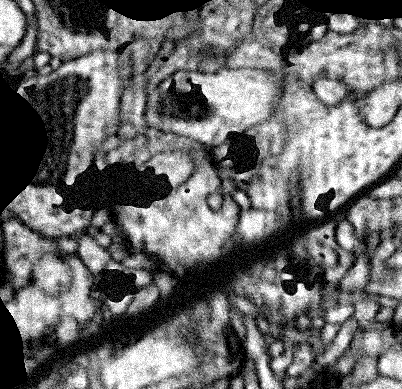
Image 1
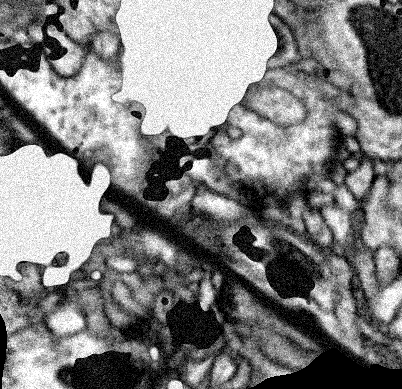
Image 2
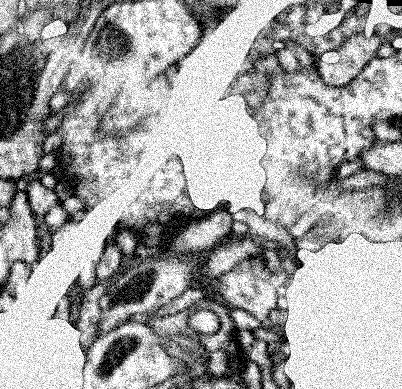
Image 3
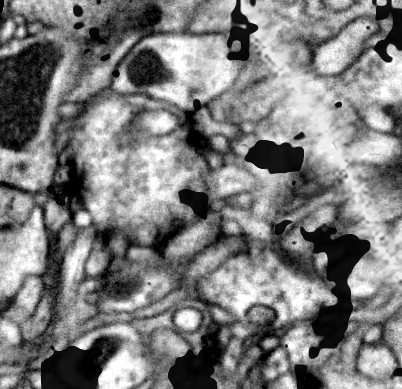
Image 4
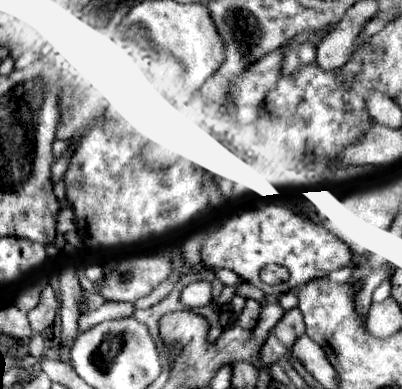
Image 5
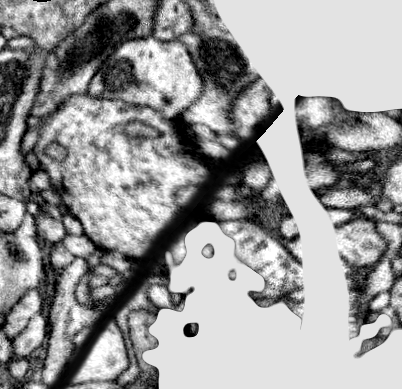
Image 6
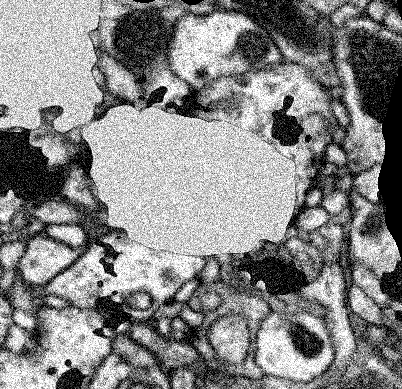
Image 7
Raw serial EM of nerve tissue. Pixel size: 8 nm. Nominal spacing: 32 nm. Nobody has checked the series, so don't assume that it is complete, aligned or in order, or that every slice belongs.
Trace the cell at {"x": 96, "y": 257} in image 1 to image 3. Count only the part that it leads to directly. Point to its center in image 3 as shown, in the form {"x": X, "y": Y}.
{"x": 42, "y": 199}

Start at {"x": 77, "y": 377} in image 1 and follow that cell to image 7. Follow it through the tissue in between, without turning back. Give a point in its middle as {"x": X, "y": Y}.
{"x": 295, "y": 346}

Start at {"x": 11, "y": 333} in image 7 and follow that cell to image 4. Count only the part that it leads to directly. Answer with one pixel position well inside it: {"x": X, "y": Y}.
{"x": 375, "y": 361}

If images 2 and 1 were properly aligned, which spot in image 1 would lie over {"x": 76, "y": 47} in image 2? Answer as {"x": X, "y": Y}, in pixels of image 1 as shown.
{"x": 363, "y": 99}

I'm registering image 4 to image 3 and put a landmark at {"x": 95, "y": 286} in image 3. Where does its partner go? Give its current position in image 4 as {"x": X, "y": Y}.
{"x": 83, "y": 280}

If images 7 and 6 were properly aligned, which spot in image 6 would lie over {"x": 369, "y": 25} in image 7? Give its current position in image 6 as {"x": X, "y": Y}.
{"x": 0, "y": 58}

